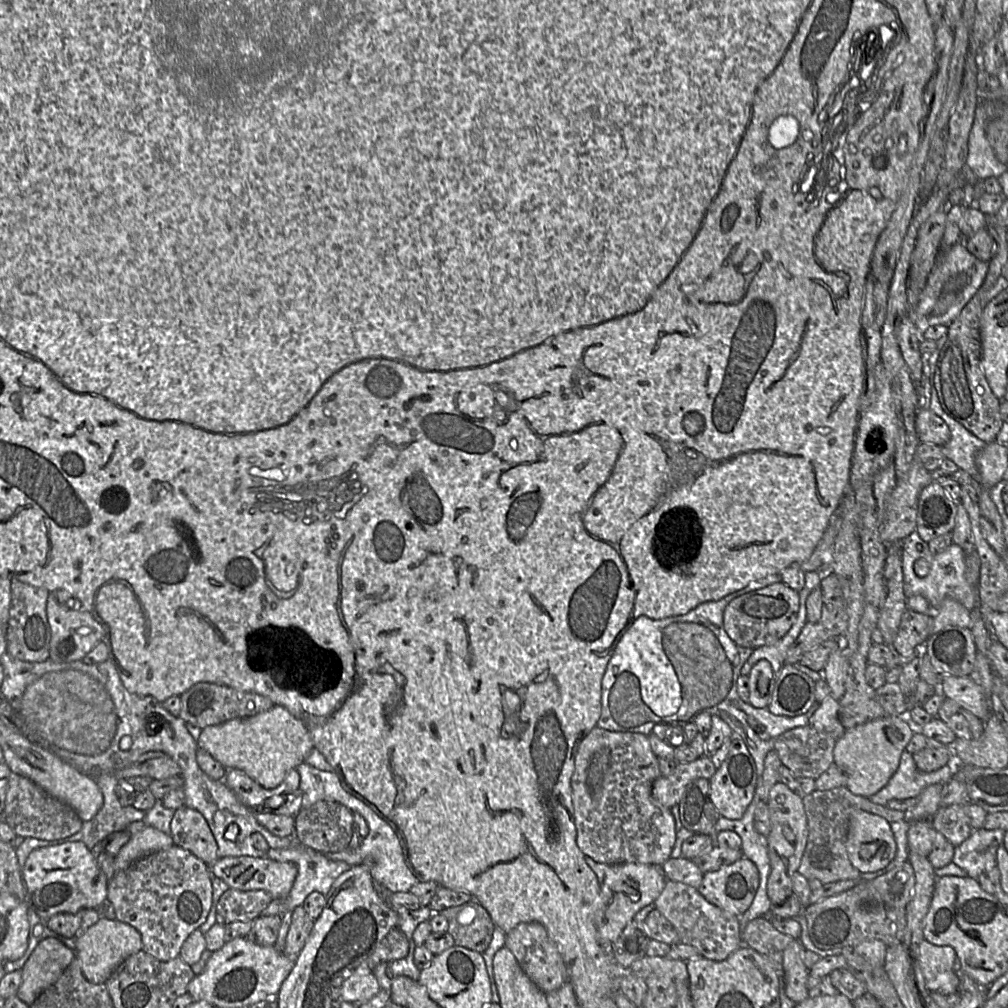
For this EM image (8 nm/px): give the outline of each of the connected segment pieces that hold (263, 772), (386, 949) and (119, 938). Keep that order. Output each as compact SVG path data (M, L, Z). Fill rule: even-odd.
M285 707L271 709L244 718L235 718L202 729L197 740L198 748L209 752L227 770L243 770L255 782L267 789L279 786L287 773L305 762L314 748L311 735L304 723Z
M398 927L392 928L381 940L372 955L356 970L372 971L381 963L405 958L410 949L410 940Z
M100 918L96 924L78 935L75 952L86 979L93 984L105 984L121 963L140 950L143 950L143 942L136 928L117 919Z

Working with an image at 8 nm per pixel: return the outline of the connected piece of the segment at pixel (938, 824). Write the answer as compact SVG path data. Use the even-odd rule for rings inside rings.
M960 804L940 807L930 819L930 824L954 847L965 841L973 831L965 815L965 805Z

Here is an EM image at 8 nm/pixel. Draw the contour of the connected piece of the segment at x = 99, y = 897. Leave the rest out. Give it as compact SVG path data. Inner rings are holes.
M82 841L34 849L22 866L22 877L28 892L28 907L43 920L57 913L96 909L107 900L109 880Z

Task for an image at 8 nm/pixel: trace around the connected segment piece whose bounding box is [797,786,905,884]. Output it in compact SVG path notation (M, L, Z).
M836 787L830 790L815 790L802 796L807 816L808 839L801 863L797 872L807 880L818 879L823 884L840 880L858 879L866 872L860 872L849 861L846 851L846 837L849 819L853 812L863 810L885 818L889 823L904 820L905 813L876 804L867 797L853 794L847 787Z

